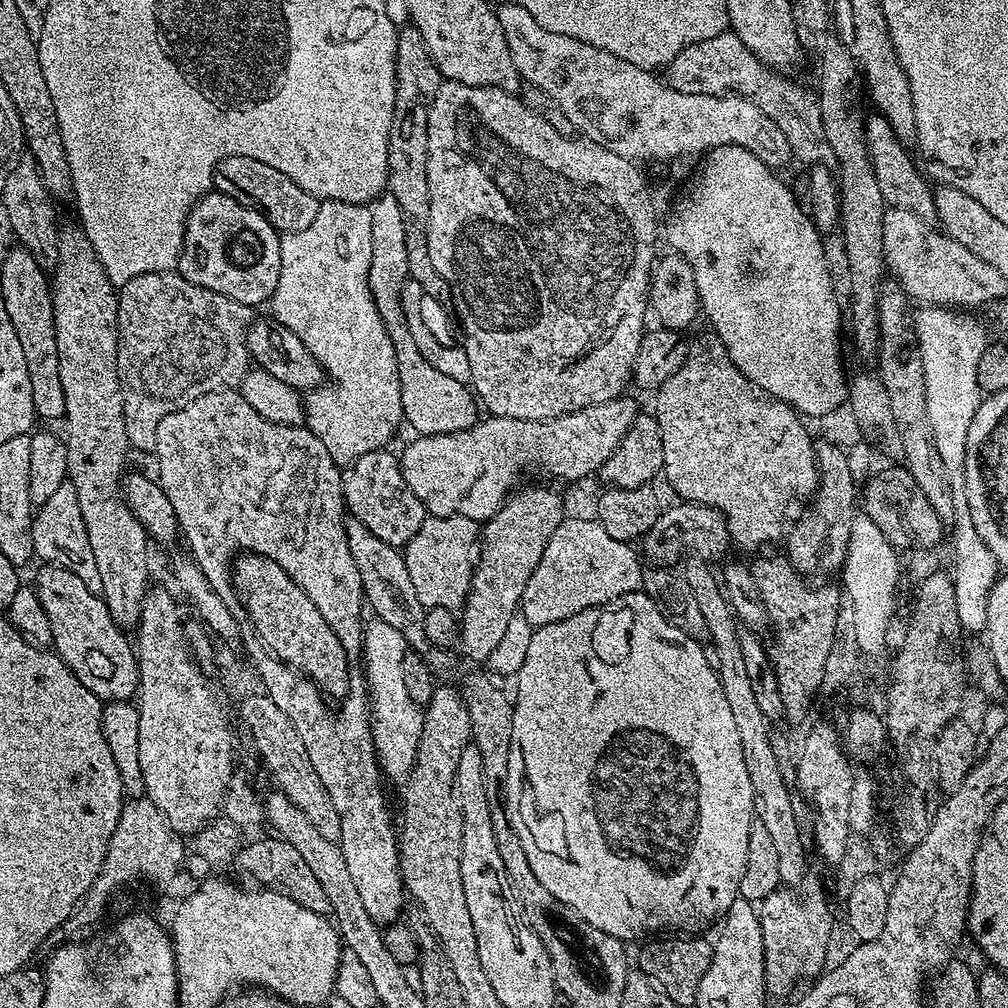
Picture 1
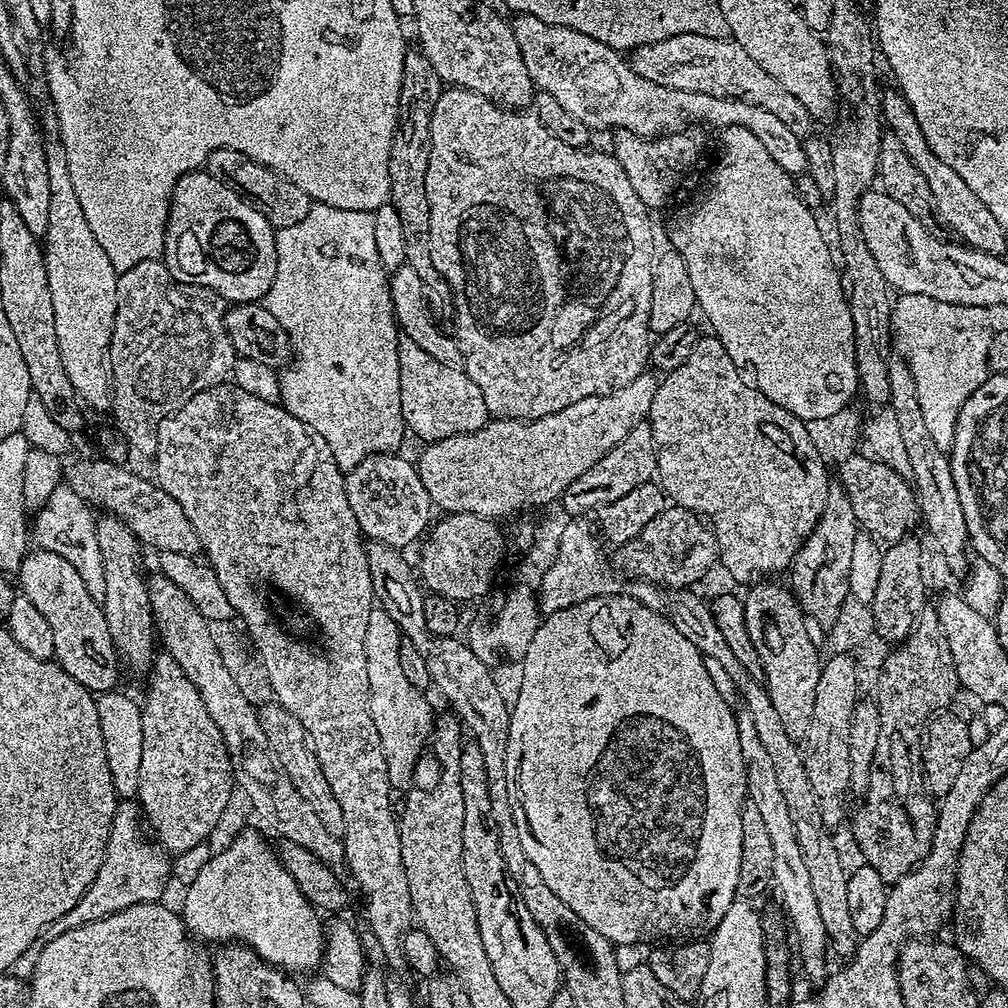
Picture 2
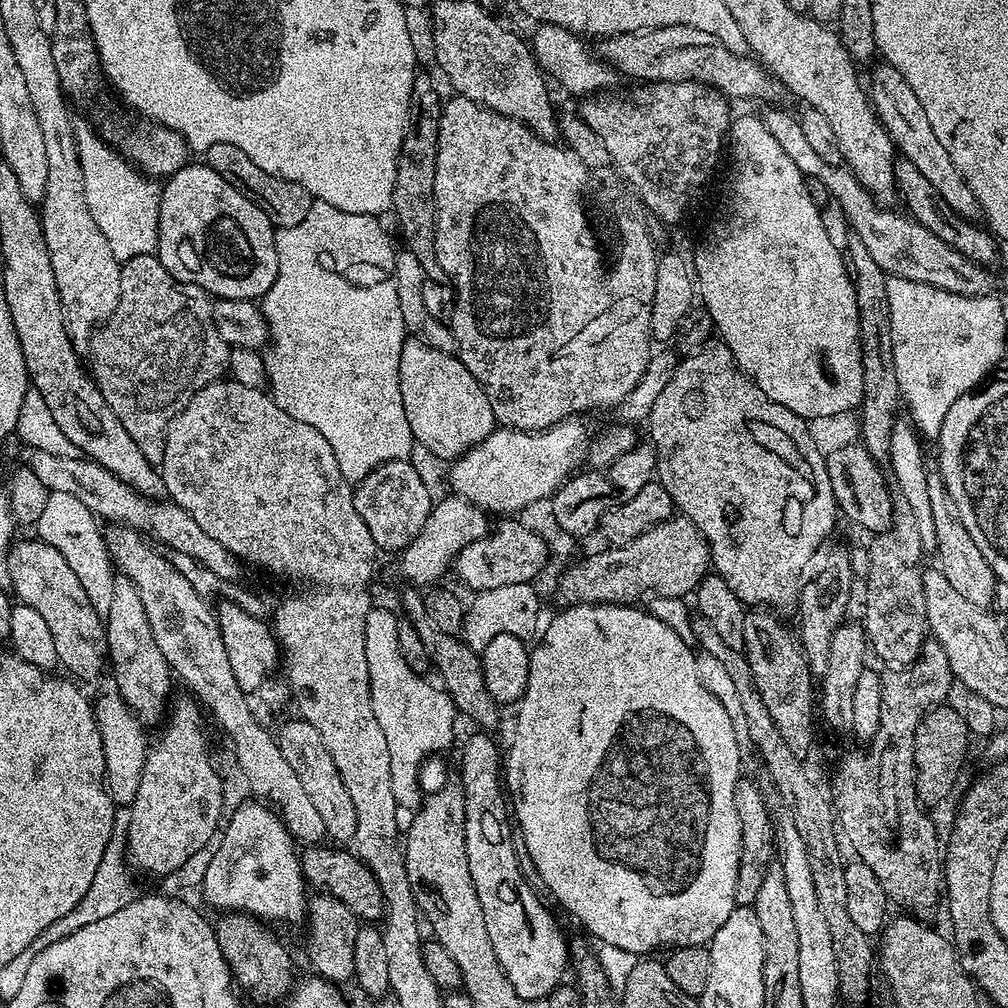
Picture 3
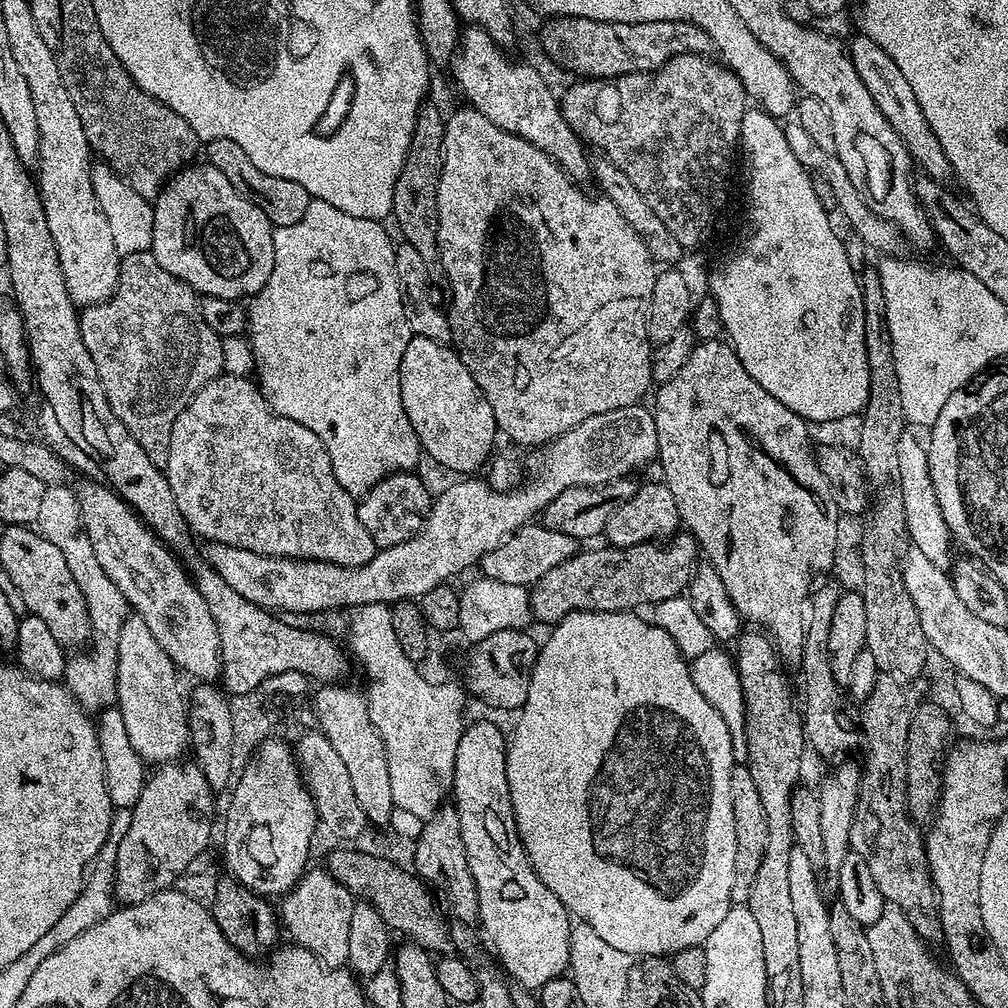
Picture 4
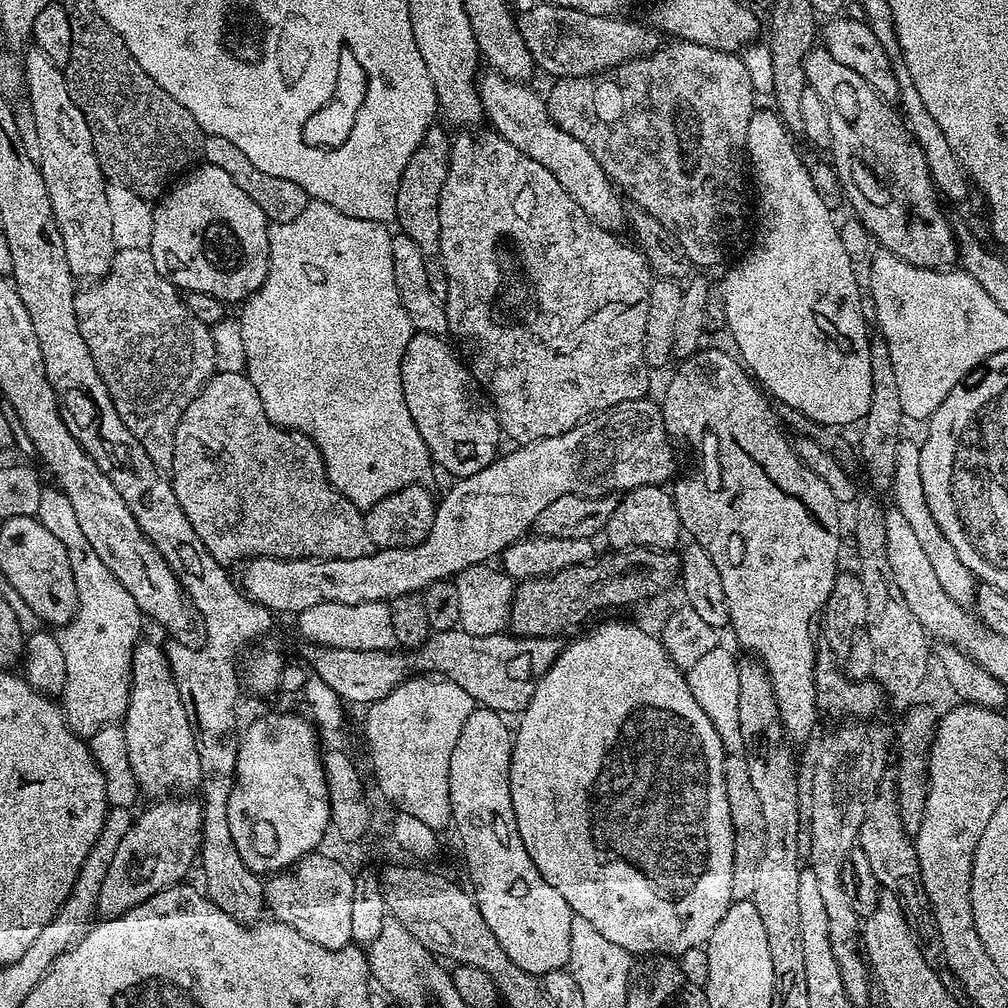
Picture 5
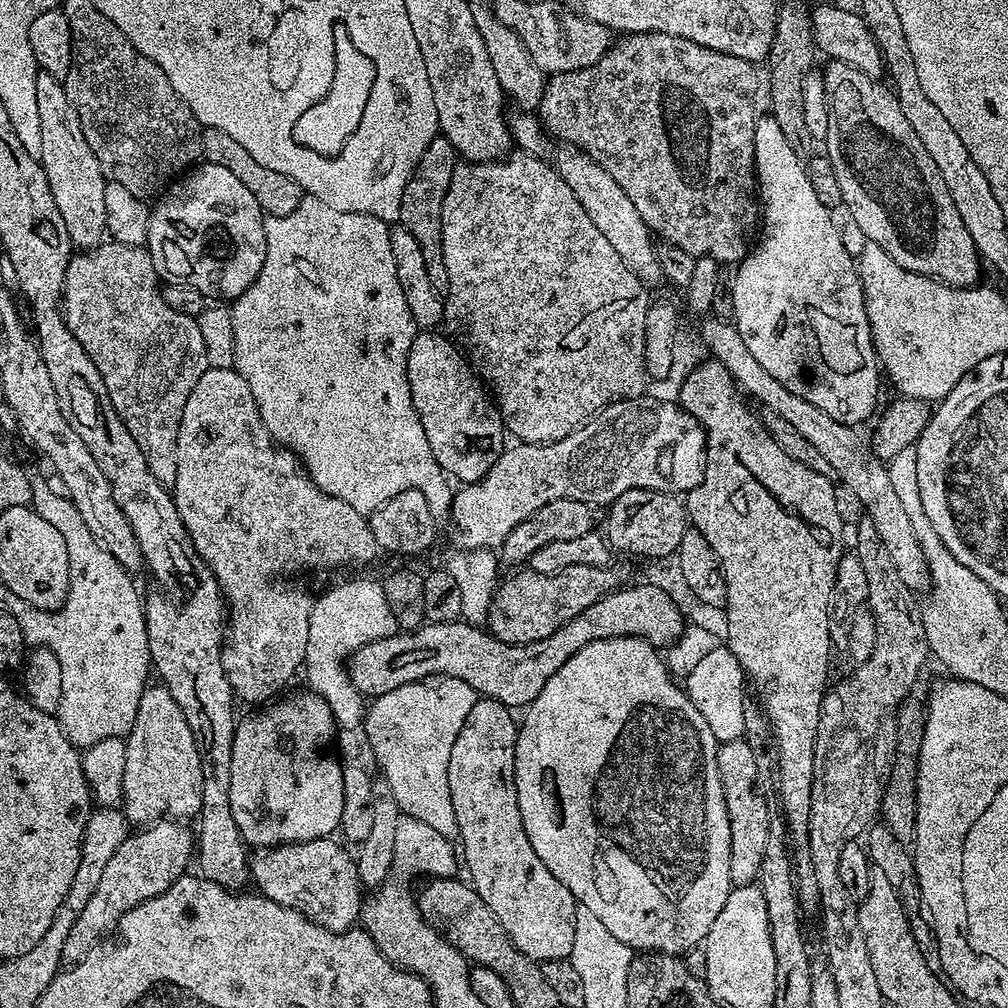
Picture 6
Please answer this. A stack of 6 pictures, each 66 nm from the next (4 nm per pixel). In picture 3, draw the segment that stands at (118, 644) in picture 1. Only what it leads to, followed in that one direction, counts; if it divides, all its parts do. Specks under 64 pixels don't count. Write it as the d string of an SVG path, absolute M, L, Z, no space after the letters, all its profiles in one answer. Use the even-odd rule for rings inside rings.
M17 539L9 550L10 578L13 579L11 591L19 603L30 606L33 610L38 610L39 616L46 621L47 628L54 634L59 663L63 667L68 667L73 672L71 675L77 681L92 680L103 668L105 671L106 661L108 660L108 638L102 614L92 605L86 590L82 590L82 582L78 582L74 570L70 570L70 565L67 564L66 558L62 558L62 554L58 550L54 550L54 546L50 546L44 540L31 539Z

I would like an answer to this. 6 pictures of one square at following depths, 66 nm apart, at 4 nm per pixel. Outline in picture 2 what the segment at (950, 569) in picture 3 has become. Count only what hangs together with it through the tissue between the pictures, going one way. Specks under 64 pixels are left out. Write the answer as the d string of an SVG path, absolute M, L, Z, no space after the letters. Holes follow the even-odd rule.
M894 358L890 362L890 392L892 398L890 407L894 410L894 418L898 418L898 427L902 430L902 438L906 445L906 454L910 457L910 468L912 470L911 481L917 499L920 501L920 512L923 523L934 537L938 549L946 552L946 567L960 571L969 571L970 559L964 551L969 551L970 541L968 539L968 527L966 526L966 514L962 514L962 498L958 498L958 486L954 486L954 474L952 473L952 462L949 453L934 442L930 435L930 429L926 427L922 406L918 403L918 386L914 386L914 374L910 374L908 364L905 360Z

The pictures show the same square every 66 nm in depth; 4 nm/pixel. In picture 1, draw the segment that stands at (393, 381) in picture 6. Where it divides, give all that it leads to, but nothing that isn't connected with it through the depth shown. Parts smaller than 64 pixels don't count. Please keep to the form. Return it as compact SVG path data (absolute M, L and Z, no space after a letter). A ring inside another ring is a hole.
M328 198L321 203L314 222L310 222L310 226L306 226L306 230L294 230L293 232L283 233L280 238L282 266L278 274L278 286L274 290L270 301L270 307L272 307L271 315L274 319L292 330L305 343L306 349L310 350L310 354L314 356L324 369L325 377L329 381L333 380L333 384L330 384L330 382L325 383L321 387L312 389L303 397L303 423L322 442L322 446L326 446L326 454L330 454L330 458L337 466L350 466L358 458L362 458L362 454L370 454L371 452L387 449L391 445L388 443L391 442L392 435L399 430L400 424L402 428L402 421L404 420L402 388L398 382L398 362L394 358L394 346L390 342L390 334L386 334L386 326L378 314L372 291L368 285L370 242L372 241L370 238L371 217L371 211L363 204L351 204L350 202L342 202L338 198Z

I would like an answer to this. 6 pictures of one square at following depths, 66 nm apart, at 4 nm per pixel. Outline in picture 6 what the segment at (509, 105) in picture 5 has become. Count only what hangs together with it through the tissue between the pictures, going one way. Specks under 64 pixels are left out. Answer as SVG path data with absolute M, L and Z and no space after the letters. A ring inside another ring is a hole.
M516 110L507 117L508 129L511 132L511 143L519 149L521 153L529 156L537 156L539 160L550 161L556 173L563 178L566 186L578 198L582 210L590 214L590 222L598 226L598 231L610 242L610 247L618 253L618 258L634 270L634 274L645 286L653 286L662 280L659 259L656 256L656 247L654 243L654 233L642 222L638 214L638 206L630 202L626 190L614 182L612 174L602 166L598 166L592 158L582 151L581 148L573 148L571 144L561 143L554 147L553 141L544 130L544 125L540 123L539 115L532 110Z

